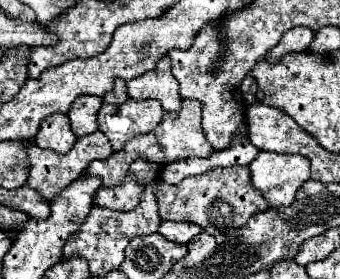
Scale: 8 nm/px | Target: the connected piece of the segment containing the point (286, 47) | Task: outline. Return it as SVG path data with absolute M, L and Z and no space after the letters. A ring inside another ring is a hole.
M292 28L266 54L266 60L268 62L278 62L278 58L282 58L288 52L304 52L304 50L308 50L312 38L314 38L314 32L310 28Z

